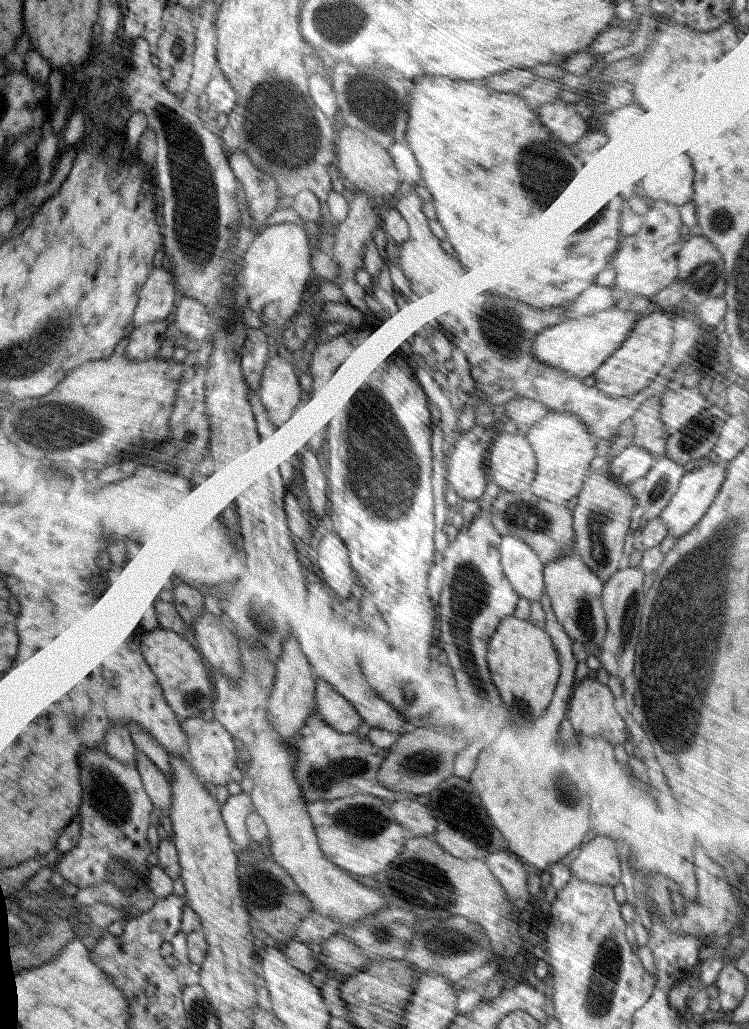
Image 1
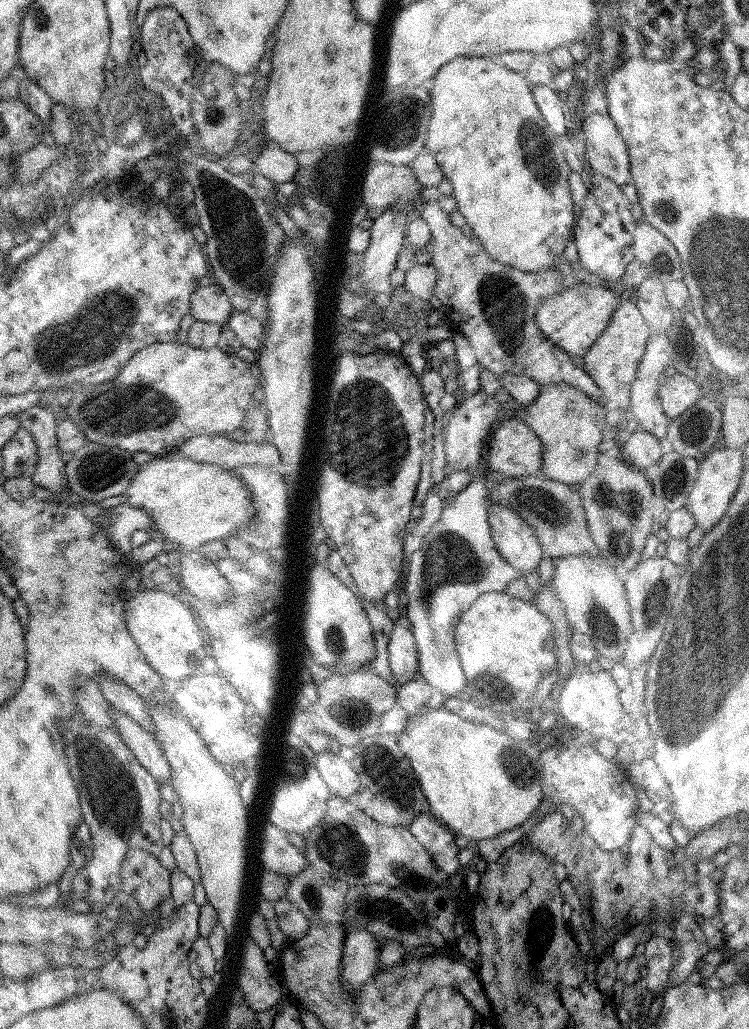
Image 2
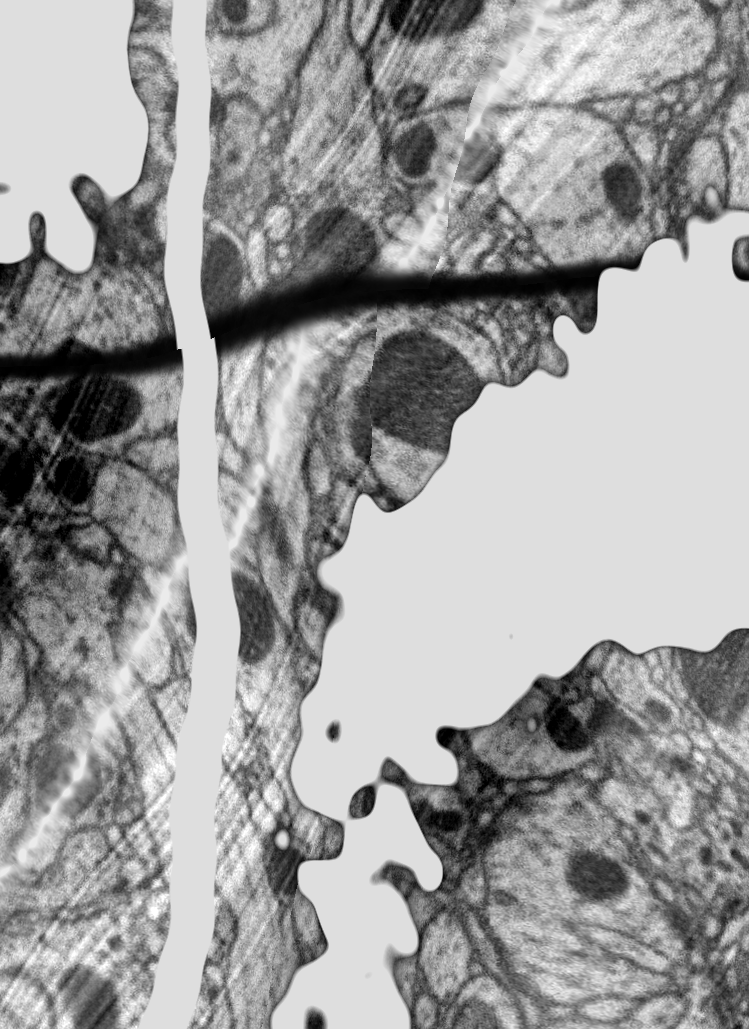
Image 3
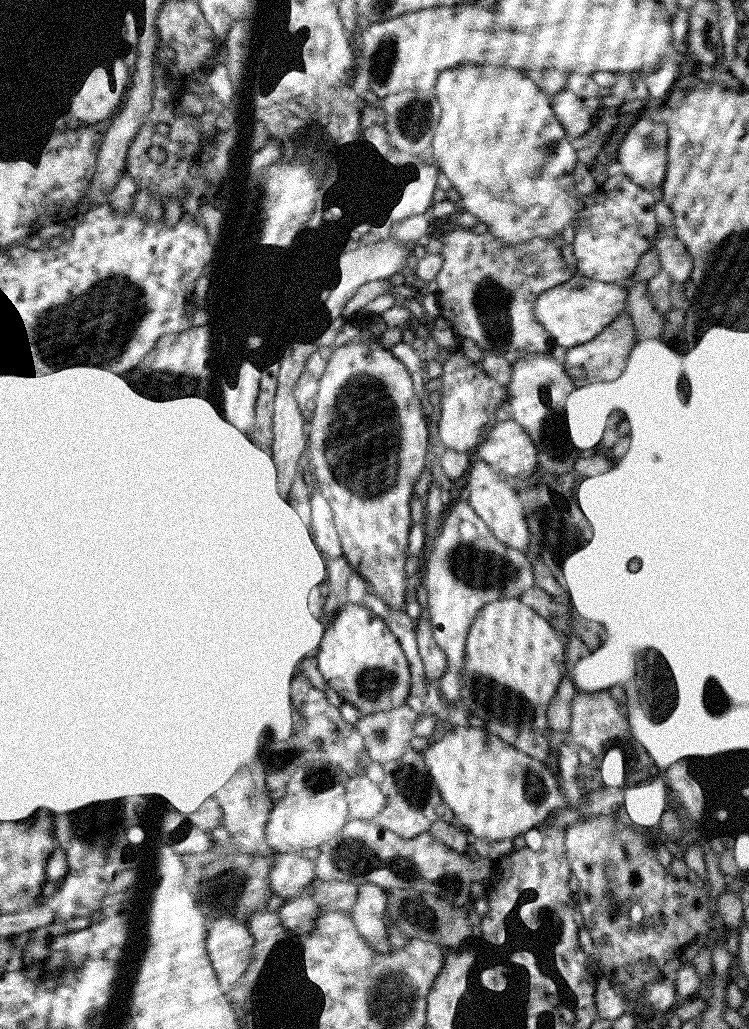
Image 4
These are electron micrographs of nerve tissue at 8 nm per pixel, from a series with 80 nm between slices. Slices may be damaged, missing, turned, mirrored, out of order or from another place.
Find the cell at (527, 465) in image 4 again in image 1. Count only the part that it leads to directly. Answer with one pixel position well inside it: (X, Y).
(513, 467)

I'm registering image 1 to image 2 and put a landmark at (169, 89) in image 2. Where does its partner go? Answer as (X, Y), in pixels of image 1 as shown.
(146, 35)

